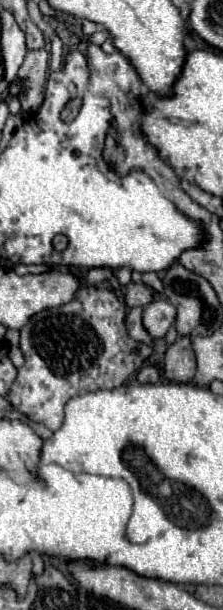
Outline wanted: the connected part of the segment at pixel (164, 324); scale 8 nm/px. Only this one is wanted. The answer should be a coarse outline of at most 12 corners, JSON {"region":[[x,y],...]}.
{"region":[[167,299],[143,309],[143,325],[159,339],[175,323],[177,311]]}

